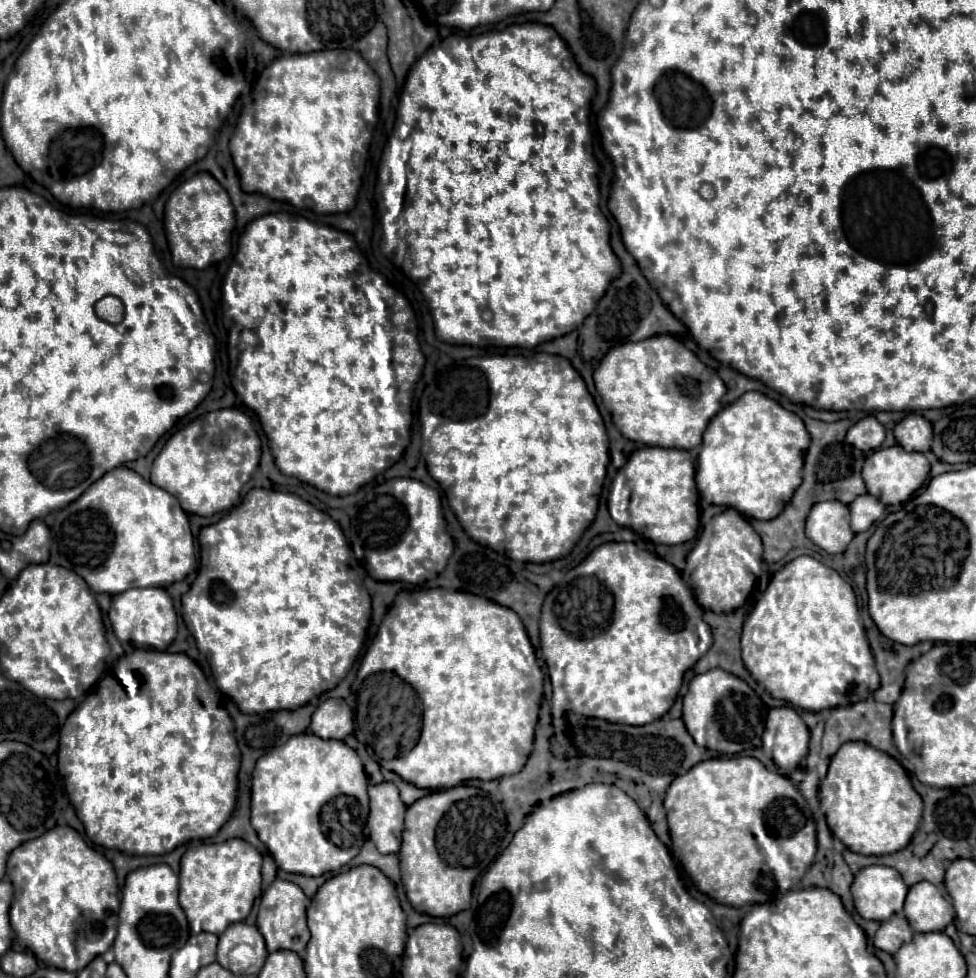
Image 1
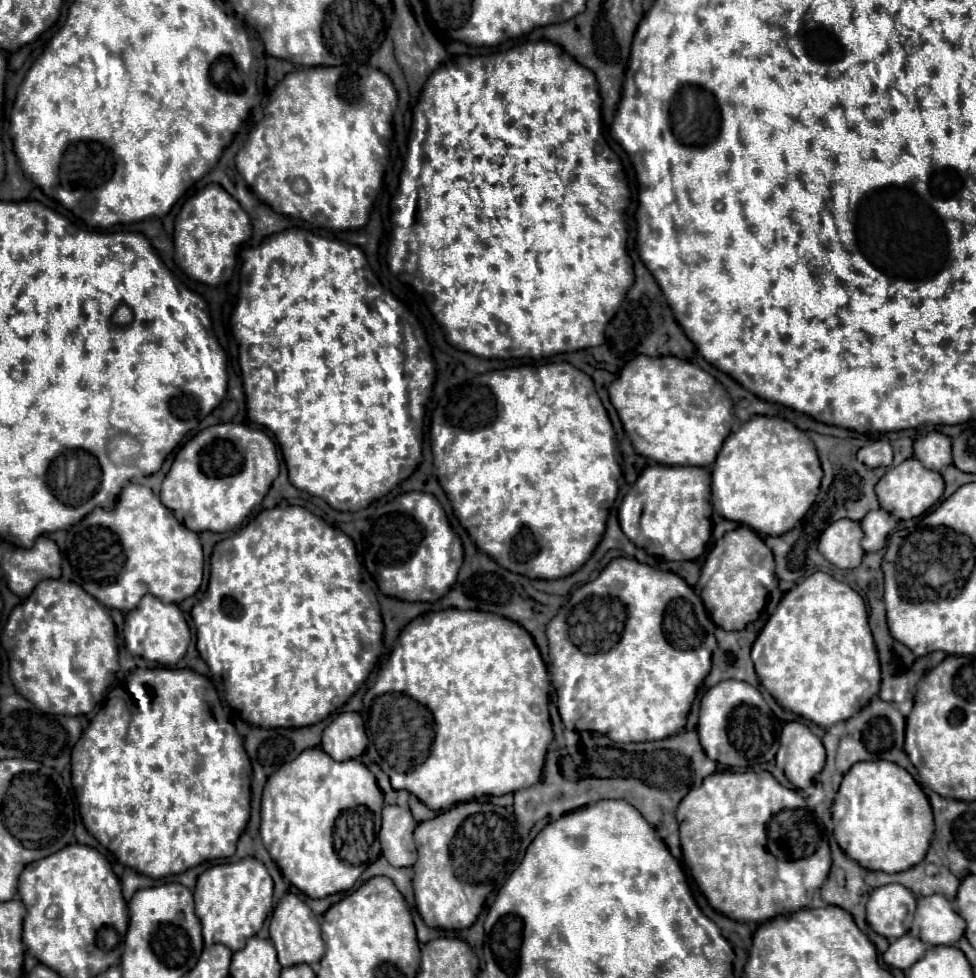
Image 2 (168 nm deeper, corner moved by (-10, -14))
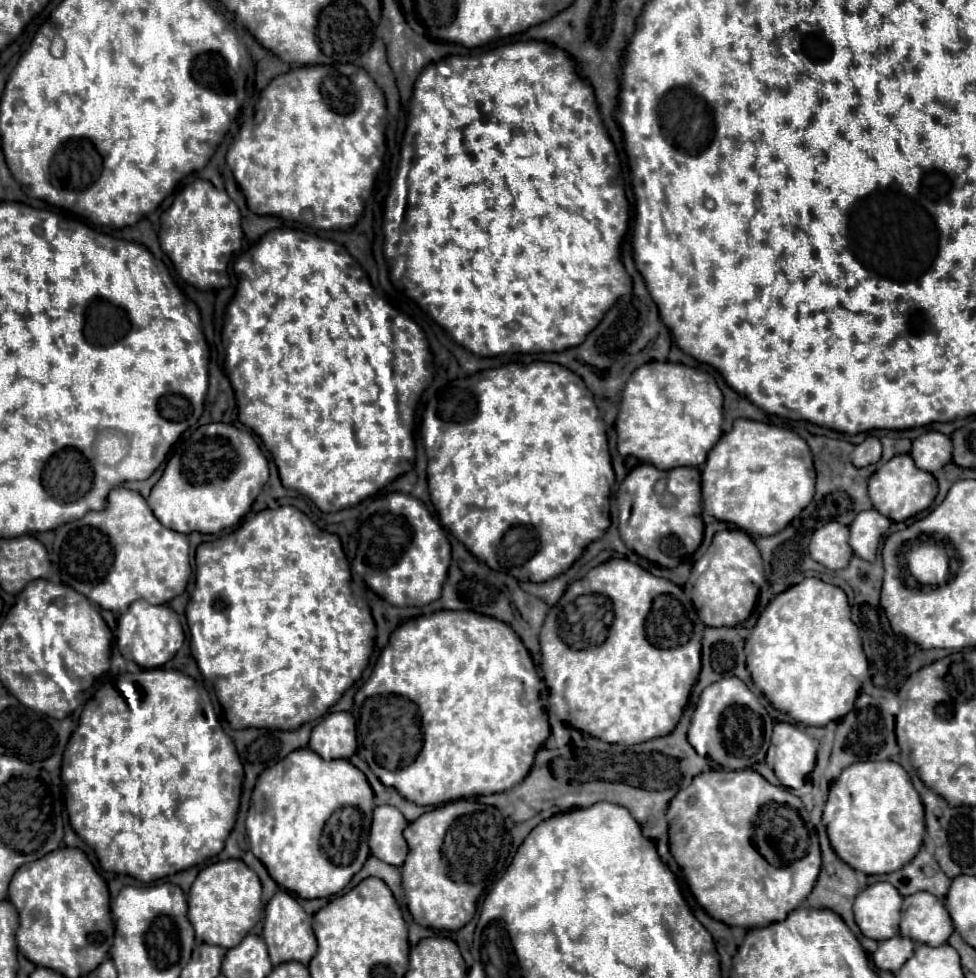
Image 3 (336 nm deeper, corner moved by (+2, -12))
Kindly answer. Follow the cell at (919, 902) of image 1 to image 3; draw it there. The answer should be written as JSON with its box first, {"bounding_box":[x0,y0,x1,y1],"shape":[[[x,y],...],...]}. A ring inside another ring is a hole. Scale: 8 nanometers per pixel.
{"bounding_box":[901,892,953,946],"shape":[[[917,892],[905,898],[903,914],[901,914],[901,936],[913,938],[913,942],[929,944],[929,946],[941,946],[949,940],[953,932],[953,924],[949,918],[949,912],[943,908],[943,904],[929,892]]]}

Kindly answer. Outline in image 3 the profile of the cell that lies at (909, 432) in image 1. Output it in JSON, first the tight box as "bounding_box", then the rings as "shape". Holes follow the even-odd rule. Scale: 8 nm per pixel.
{"bounding_box":[911,432,951,472],"shape":[[[925,432],[913,440],[911,458],[915,466],[925,472],[935,472],[951,460],[951,438],[941,432]]]}

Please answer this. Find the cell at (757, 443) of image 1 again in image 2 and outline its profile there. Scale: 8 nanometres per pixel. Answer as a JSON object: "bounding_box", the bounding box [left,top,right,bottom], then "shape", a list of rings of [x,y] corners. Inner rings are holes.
{"bounding_box":[711,416,821,536],"shape":[[[753,416],[725,440],[713,464],[711,504],[719,516],[745,524],[761,536],[781,536],[813,506],[821,478],[815,444],[803,430],[783,418]]]}

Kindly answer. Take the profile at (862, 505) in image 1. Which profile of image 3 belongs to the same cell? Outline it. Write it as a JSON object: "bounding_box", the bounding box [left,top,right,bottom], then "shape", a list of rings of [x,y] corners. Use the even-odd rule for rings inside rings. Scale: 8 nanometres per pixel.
{"bounding_box":[849,508,891,562],"shape":[[[875,508],[863,510],[861,514],[857,514],[857,518],[849,526],[851,530],[849,546],[853,548],[855,556],[873,562],[877,554],[877,546],[883,534],[887,534],[889,526],[891,526],[891,520],[879,514]]]}

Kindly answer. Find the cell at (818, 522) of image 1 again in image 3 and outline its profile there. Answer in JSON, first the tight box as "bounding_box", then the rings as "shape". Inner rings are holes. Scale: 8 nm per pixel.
{"bounding_box":[809,522,853,570],"shape":[[[827,522],[813,532],[809,554],[829,570],[841,570],[849,564],[853,550],[849,546],[849,528],[839,522]]]}

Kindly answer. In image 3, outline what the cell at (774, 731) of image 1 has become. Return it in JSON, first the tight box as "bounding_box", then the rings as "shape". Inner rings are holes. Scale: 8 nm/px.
{"bounding_box":[765,722,817,788],"shape":[[[777,722],[773,727],[771,738],[773,746],[770,746],[765,762],[777,774],[779,782],[787,788],[801,788],[805,784],[807,774],[815,766],[815,754],[817,754],[817,742],[801,728],[795,724],[787,722]]]}

